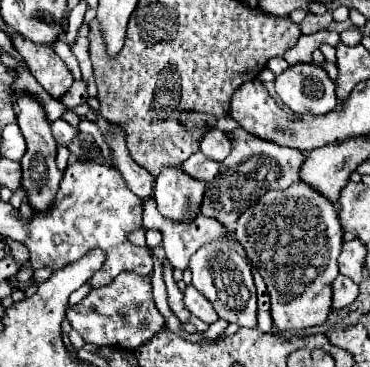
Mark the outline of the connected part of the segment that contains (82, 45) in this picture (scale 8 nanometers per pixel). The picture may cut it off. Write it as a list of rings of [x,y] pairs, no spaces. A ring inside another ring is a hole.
[[[83,21],[83,25],[81,25],[79,31],[77,31],[77,37],[75,37],[73,45],[71,45],[71,51],[73,51],[73,55],[75,55],[77,61],[79,61],[83,79],[87,81],[89,97],[95,97],[95,95],[97,95],[97,89],[95,89],[93,69],[91,69],[91,59],[89,59],[89,25],[87,25],[85,21]]]

